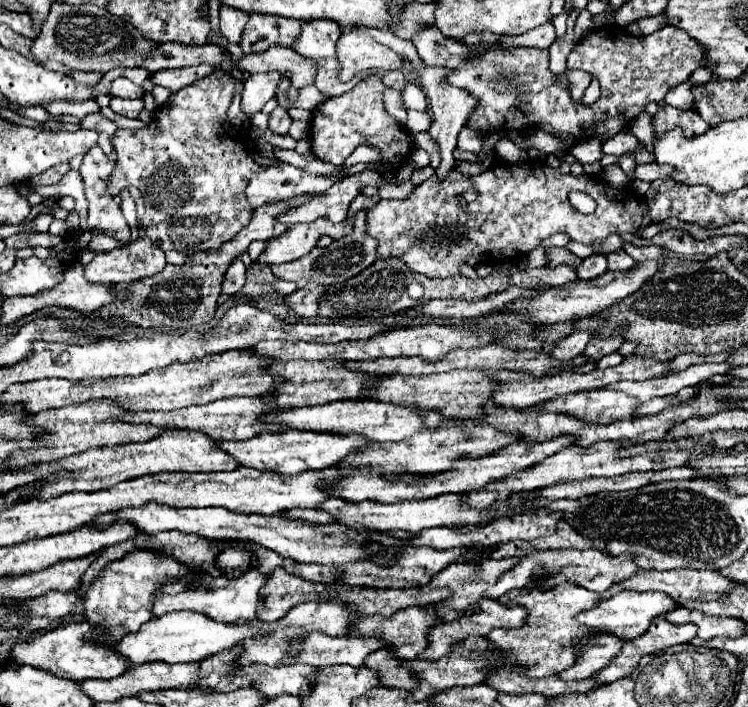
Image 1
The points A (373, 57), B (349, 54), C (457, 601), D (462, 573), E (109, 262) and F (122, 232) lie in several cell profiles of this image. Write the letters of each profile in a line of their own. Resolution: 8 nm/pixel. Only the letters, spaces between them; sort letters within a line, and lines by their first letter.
A B
C D
E
F

